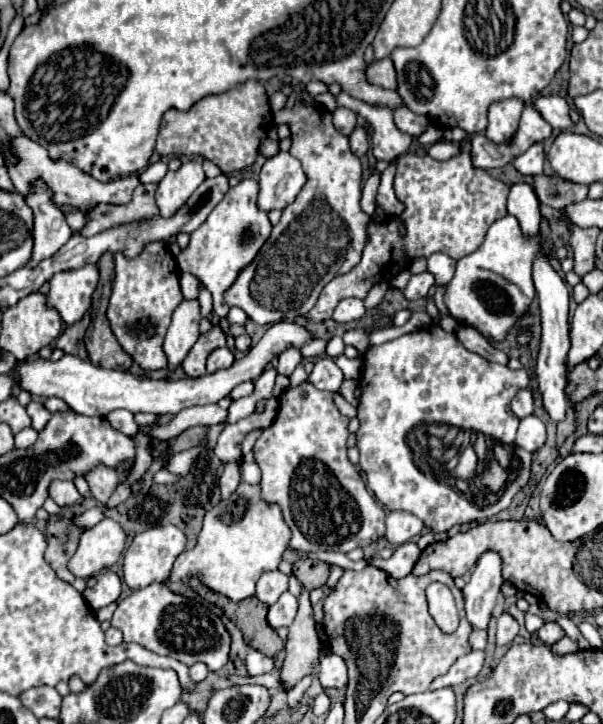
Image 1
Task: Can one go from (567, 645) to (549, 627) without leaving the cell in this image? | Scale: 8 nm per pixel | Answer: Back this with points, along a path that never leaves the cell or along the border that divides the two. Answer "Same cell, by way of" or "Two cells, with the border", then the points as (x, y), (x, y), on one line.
Two cells, with the border (550, 647), (552, 646), (552, 644), (558, 642), (558, 640), (561, 640), (565, 635)

